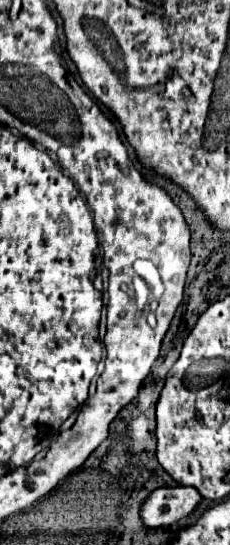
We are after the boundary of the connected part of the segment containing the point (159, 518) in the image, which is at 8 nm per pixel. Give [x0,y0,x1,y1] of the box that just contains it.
[141,486,201,528]

